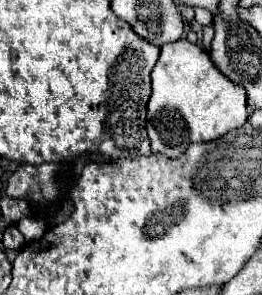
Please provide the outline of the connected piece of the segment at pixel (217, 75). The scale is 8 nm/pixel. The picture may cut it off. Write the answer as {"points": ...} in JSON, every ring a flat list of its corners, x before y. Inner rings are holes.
{"points":[[176,40,172,44,164,44,160,48,160,58,156,66,152,68,152,94,148,100,148,112,146,112,146,130,150,138,150,150,154,154,164,154,168,158,178,158,190,144,194,142,210,142,220,136,224,136,228,130,240,128,246,118,246,90,240,84,234,84,230,78,226,78,214,62,210,62,210,56,196,44,188,40]]}

